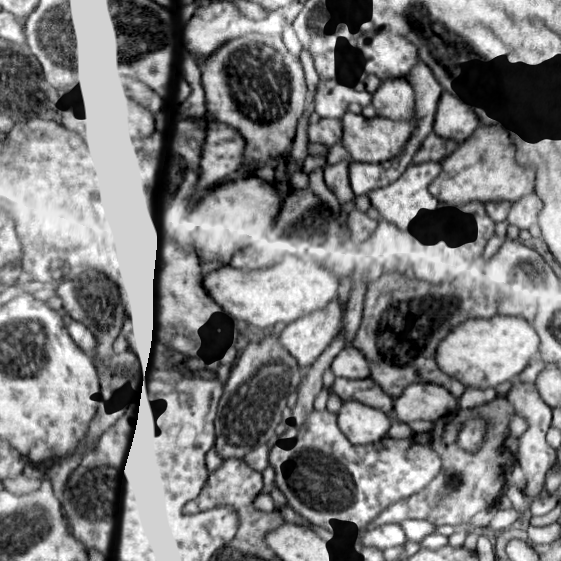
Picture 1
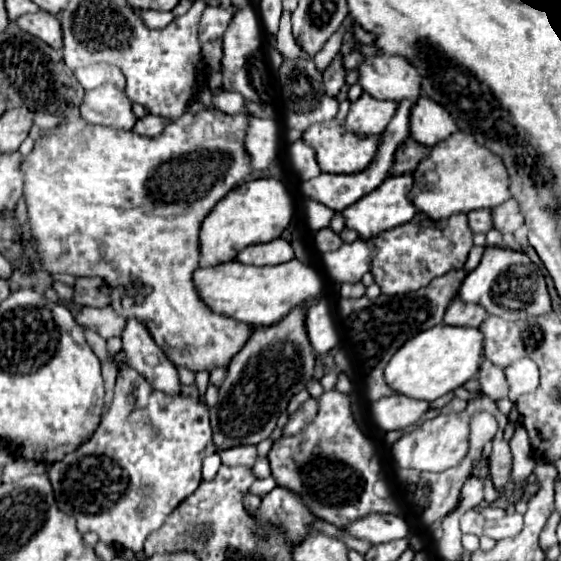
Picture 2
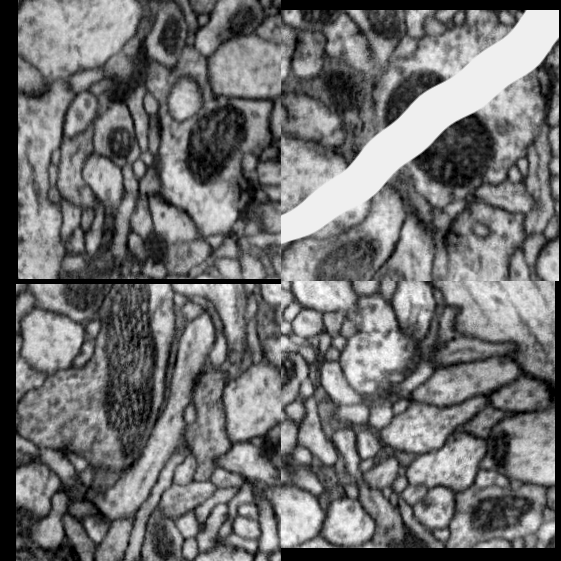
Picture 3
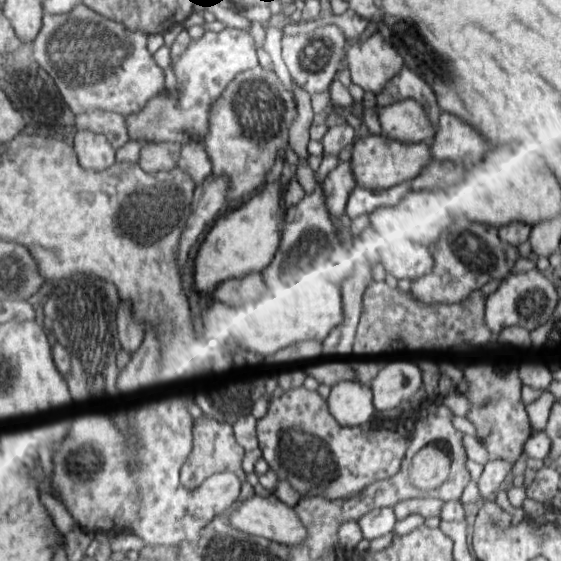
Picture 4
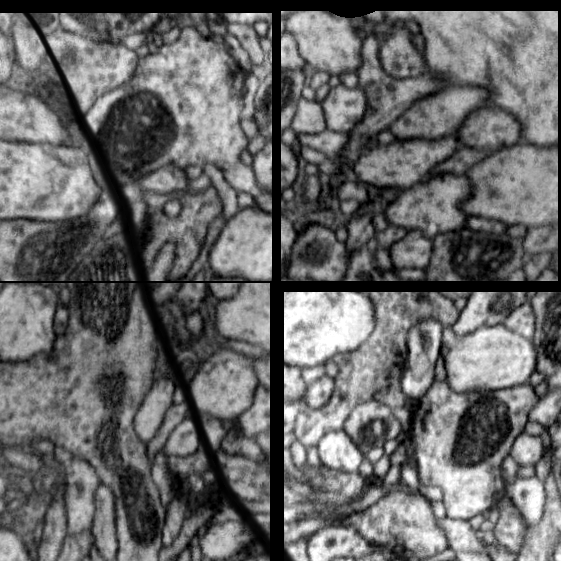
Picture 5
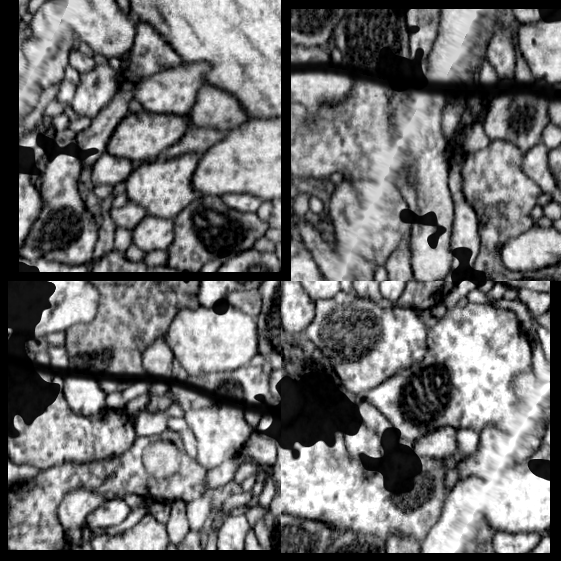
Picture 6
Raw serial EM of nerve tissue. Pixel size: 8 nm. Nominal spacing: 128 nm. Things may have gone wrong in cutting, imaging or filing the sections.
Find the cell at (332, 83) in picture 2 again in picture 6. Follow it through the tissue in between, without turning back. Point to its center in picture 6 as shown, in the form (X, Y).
(82, 63)

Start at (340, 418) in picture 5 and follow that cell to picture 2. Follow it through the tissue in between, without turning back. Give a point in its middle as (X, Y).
(366, 333)

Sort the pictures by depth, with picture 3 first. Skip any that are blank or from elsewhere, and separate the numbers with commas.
3, 5, 6, 4, 1, 2

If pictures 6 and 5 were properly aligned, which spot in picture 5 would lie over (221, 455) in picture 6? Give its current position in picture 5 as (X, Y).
(477, 510)

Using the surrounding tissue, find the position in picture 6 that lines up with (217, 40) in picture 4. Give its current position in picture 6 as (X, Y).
(485, 313)

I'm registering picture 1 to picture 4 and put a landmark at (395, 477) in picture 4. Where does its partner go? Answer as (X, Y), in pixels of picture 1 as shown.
(411, 497)

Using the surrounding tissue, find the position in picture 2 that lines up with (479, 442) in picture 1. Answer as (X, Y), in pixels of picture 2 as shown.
(431, 454)

